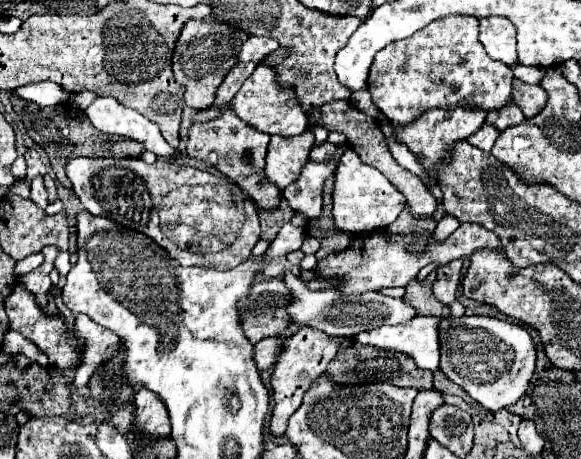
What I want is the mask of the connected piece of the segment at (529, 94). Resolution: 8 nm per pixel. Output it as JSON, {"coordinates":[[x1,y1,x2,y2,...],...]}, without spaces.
{"coordinates":[[514,78,514,102,520,106,526,118,534,118,548,102,548,94,540,84,524,84]]}

